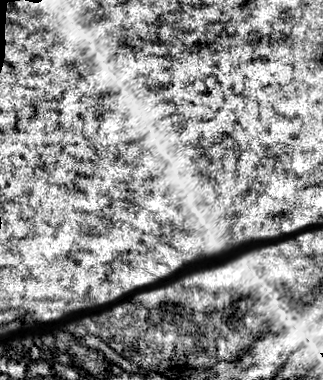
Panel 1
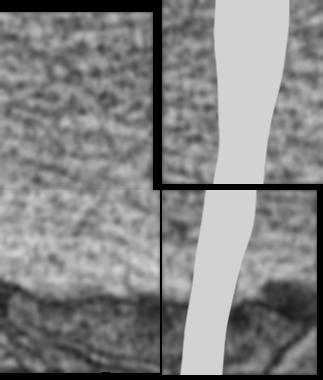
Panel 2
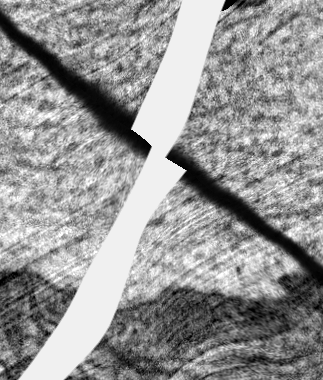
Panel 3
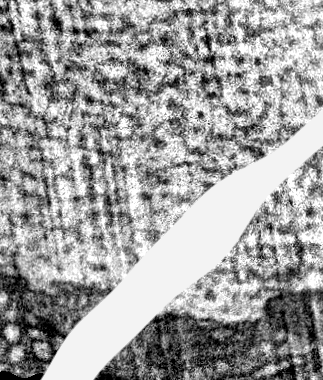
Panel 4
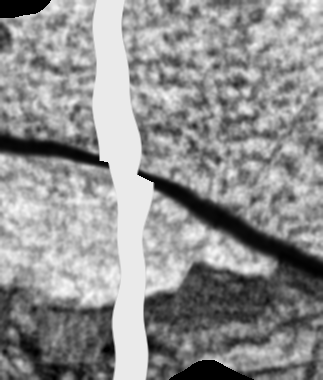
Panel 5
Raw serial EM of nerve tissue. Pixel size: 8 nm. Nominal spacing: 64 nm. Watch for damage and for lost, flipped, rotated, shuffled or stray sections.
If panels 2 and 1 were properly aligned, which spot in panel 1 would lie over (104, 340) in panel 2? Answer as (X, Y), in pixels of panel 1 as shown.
(125, 344)

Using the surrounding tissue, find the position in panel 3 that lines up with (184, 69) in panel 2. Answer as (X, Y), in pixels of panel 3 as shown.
(223, 113)

